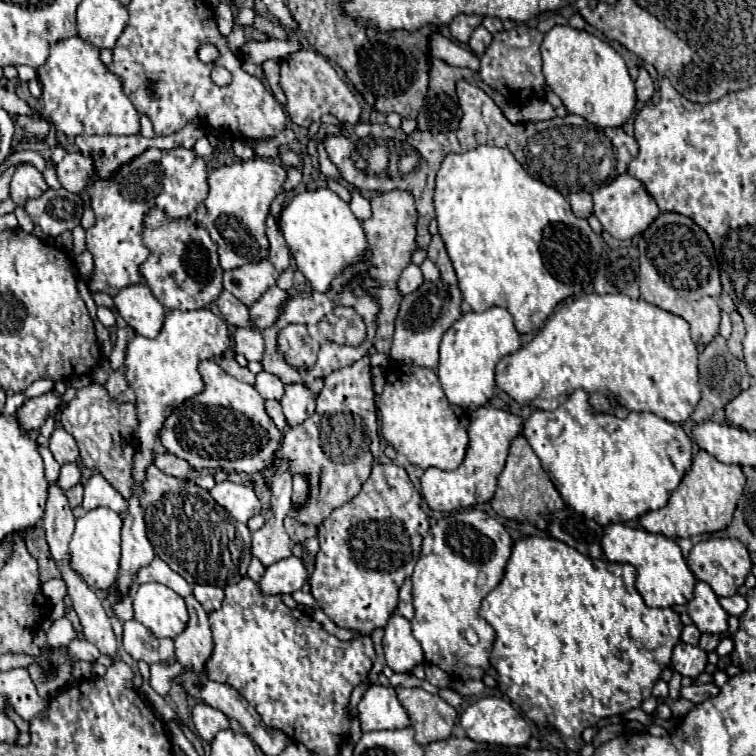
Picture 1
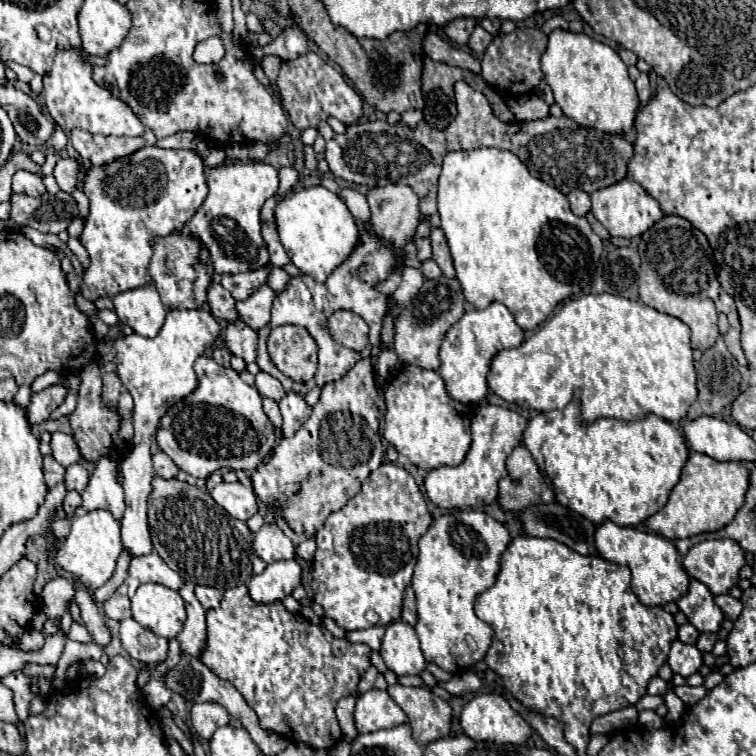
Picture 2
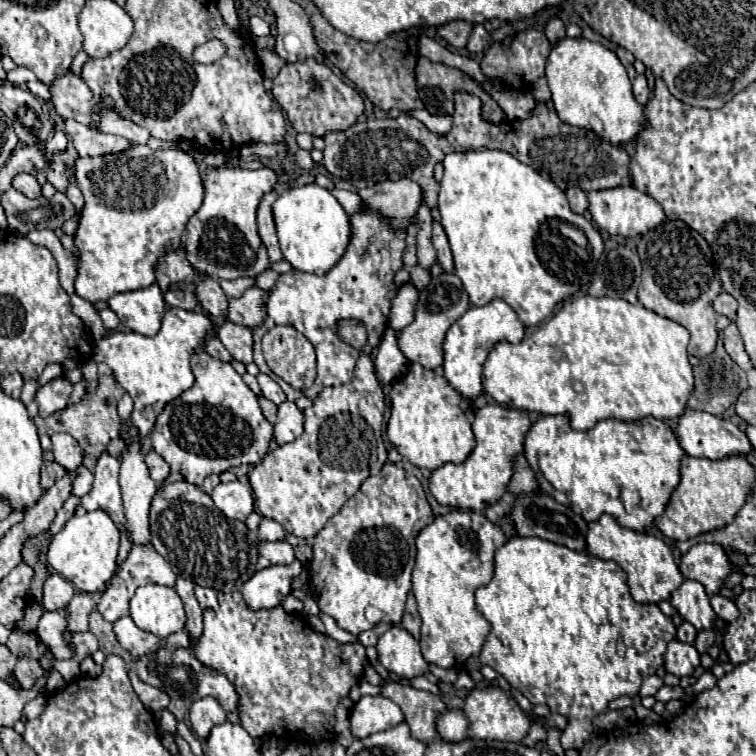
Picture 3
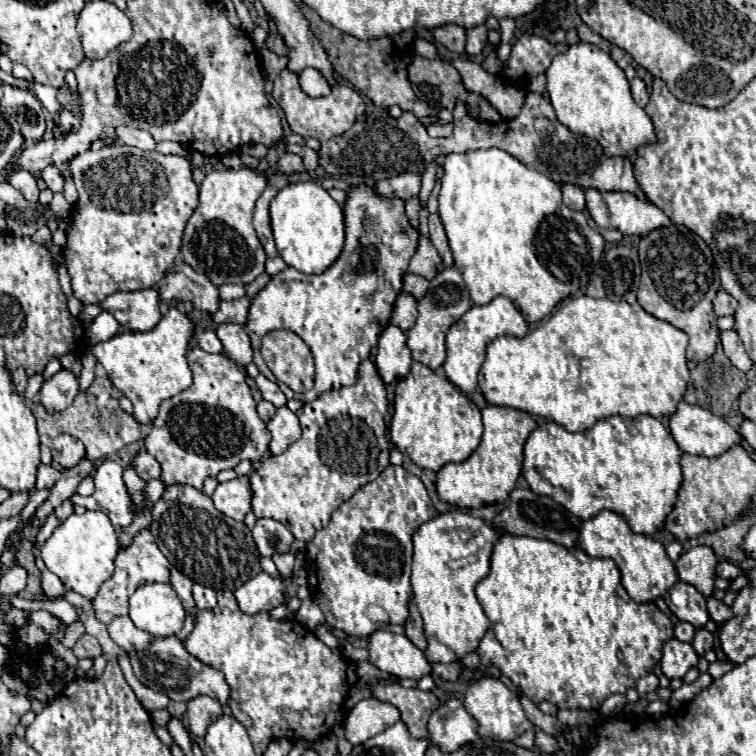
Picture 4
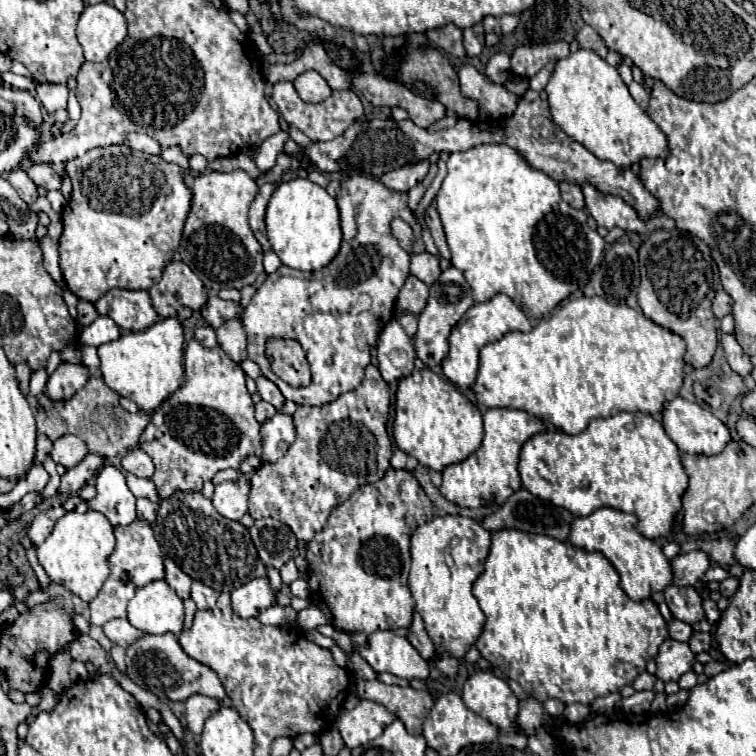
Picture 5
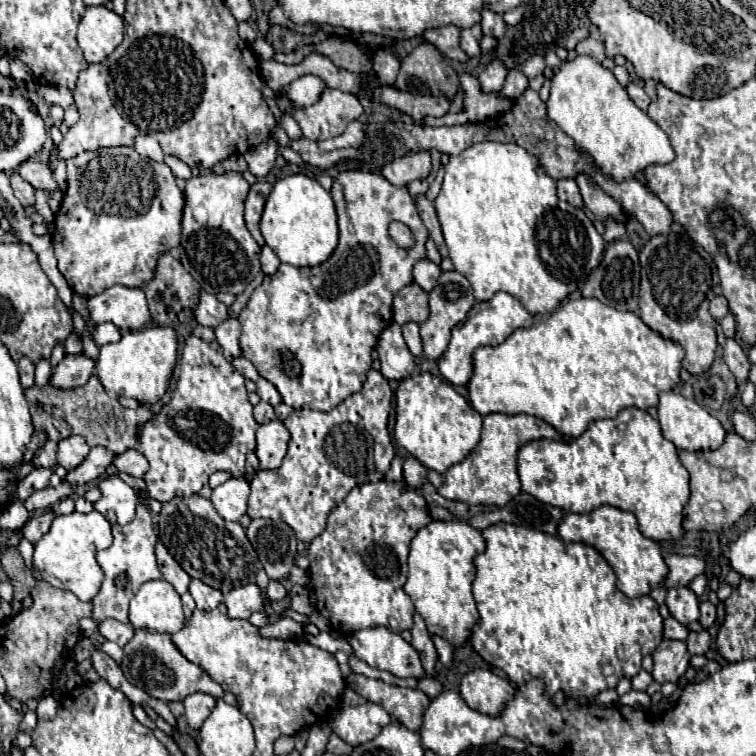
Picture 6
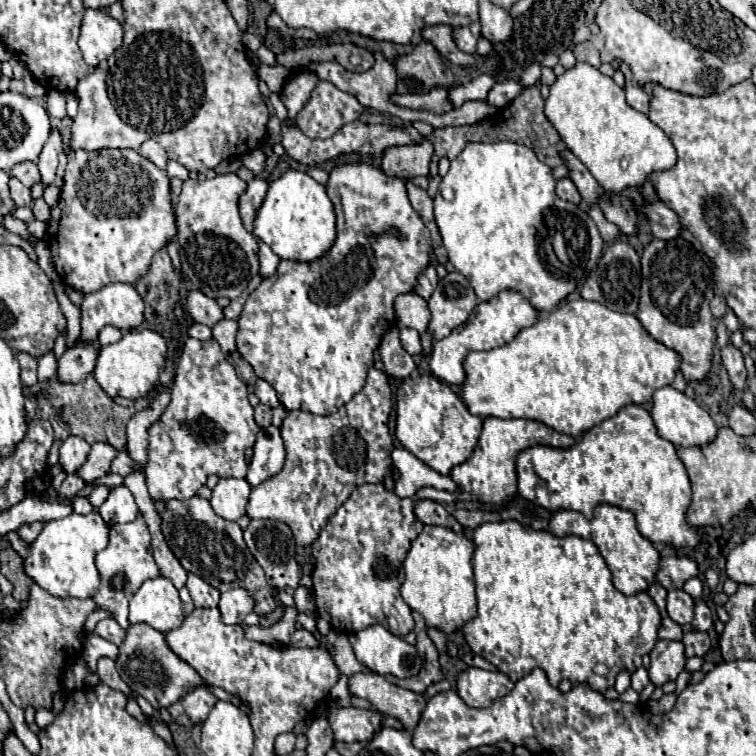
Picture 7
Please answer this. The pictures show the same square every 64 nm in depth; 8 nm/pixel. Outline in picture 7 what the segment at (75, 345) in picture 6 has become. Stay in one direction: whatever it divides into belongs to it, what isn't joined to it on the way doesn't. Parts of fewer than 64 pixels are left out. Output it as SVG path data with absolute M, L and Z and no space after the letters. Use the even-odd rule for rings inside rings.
M54 284L54 290L56 290L56 296L58 296L58 302L62 306L62 312L68 320L68 334L66 334L66 344L68 346L74 346L76 340L80 338L80 308L76 304L70 302L70 298L64 294L64 284Z

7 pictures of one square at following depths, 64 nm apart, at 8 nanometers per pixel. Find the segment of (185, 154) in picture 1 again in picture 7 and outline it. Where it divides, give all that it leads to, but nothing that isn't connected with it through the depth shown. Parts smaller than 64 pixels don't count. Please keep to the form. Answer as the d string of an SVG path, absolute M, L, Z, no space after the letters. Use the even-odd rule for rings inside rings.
M130 148L100 150L100 152L76 150L68 154L64 186L58 204L52 208L46 240L56 242L58 260L54 260L54 264L62 282L82 294L96 292L114 282L136 284L136 280L148 272L152 256L168 242L176 240L174 202L166 170L156 168L156 164L142 158L136 150Z

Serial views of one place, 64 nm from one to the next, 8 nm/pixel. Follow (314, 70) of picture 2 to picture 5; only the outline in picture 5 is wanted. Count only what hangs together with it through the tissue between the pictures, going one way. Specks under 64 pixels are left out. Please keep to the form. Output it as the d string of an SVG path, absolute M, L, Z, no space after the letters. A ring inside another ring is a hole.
M276 82L274 84L274 92L272 92L272 100L276 102L280 114L284 116L284 120L292 126L298 128L300 132L304 132L306 136L310 136L314 142L320 140L334 140L336 136L344 134L344 130L356 122L362 116L362 102L358 98L358 94L354 90L334 90L324 102L318 104L308 104L304 102L298 94L292 82Z

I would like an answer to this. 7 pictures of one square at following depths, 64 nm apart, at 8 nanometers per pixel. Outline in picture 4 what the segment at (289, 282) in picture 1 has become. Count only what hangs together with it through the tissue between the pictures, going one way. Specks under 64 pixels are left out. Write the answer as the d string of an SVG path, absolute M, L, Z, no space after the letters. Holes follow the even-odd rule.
M264 272L264 274L260 274L254 282L250 282L248 286L246 286L246 292L248 292L248 296L256 296L266 284L268 284L268 280L270 280L270 274L268 272Z

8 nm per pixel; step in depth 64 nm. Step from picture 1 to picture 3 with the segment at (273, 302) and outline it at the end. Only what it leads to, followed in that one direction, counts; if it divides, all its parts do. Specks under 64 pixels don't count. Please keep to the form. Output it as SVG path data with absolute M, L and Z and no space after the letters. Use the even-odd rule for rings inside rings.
M252 286L242 298L232 298L230 300L230 308L228 308L228 320L248 326L248 328L256 328L258 324L264 322L266 316L266 308L264 308L264 300L268 298L268 292Z

